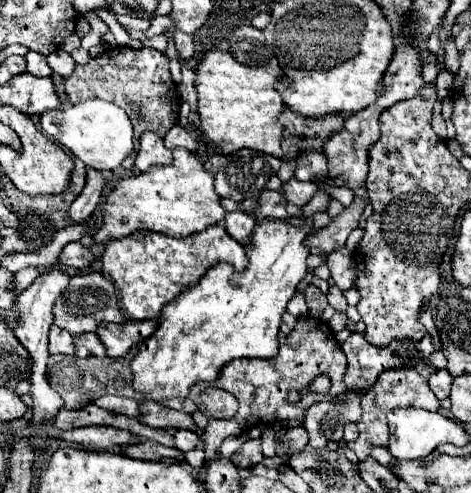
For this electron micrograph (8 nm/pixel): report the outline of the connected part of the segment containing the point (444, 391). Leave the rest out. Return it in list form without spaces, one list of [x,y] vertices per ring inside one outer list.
[[[438,369],[438,373],[434,373],[434,375],[430,377],[428,385],[432,387],[432,391],[436,393],[438,399],[446,399],[446,397],[450,397],[452,375],[448,375],[448,369]]]

